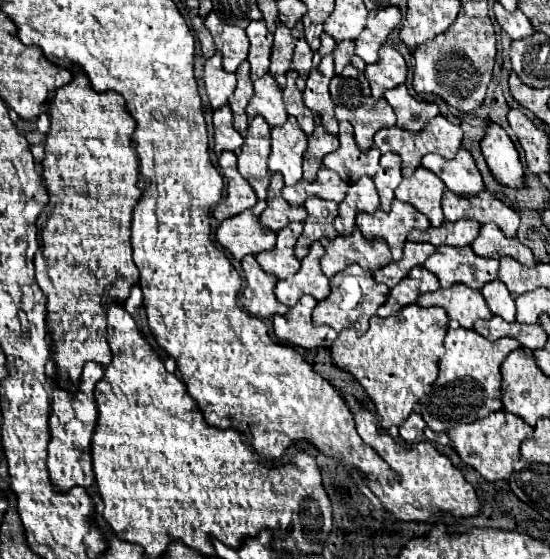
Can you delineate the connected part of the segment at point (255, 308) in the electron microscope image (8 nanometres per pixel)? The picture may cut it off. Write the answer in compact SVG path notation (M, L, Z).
M255 256L243 258L243 270L245 270L245 290L239 296L239 306L247 310L255 318L273 318L275 314L285 314L289 308L281 304L275 296L277 278L273 274L267 274L261 270Z

